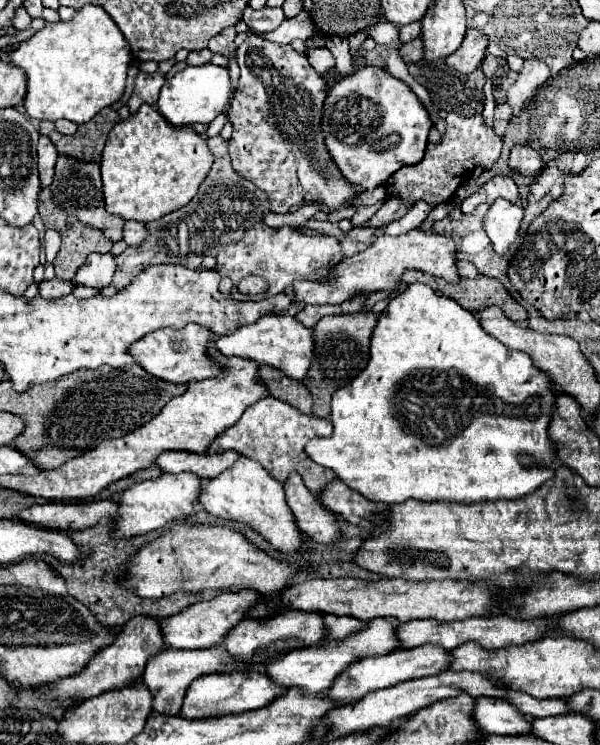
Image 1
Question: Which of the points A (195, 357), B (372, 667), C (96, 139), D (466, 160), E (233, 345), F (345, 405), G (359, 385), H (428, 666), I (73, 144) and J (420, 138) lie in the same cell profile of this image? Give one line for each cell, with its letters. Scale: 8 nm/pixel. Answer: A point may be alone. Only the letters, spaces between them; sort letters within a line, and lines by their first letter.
A
B H
C I
D
E
F G
J

